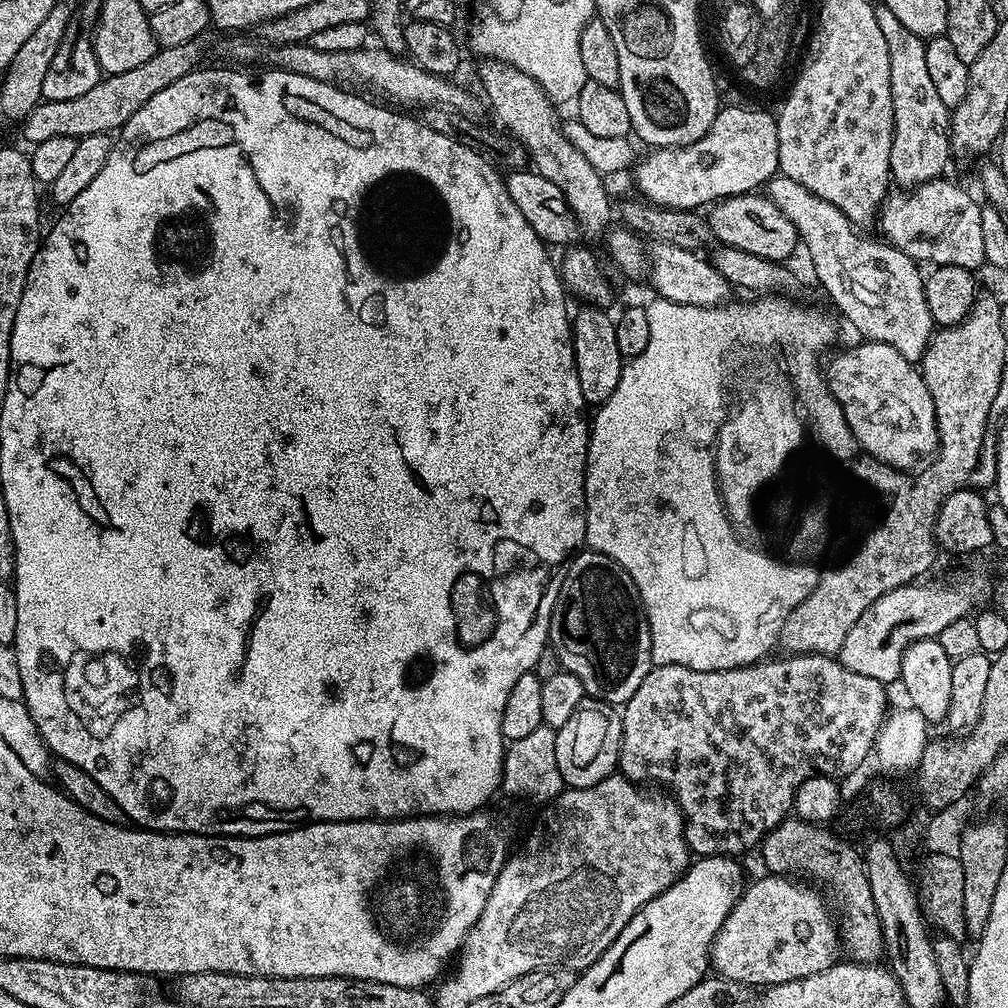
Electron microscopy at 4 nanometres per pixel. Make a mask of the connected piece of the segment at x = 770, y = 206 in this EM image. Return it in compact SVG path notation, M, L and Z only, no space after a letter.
M747 192L741 196L728 196L711 205L709 212L712 213L707 213L708 225L721 245L746 250L746 254L758 254L758 258L781 262L787 261L787 256L798 248L796 227L767 195Z

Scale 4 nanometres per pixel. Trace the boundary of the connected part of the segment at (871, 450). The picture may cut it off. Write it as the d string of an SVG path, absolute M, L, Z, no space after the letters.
M863 341L845 352L840 352L826 364L828 389L835 400L843 406L847 425L856 438L856 443L867 455L873 456L878 462L888 464L891 468L912 470L917 467L919 456L931 457L940 447L940 435L936 429L936 411L934 398L930 390L926 390L924 376L919 367L892 346L876 341Z

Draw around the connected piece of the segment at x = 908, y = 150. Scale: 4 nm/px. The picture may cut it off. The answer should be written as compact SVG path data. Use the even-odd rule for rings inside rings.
M880 6L876 8L878 27L886 37L886 46L890 50L890 94L894 102L894 134L890 146L891 179L900 183L899 187L911 190L920 184L929 184L932 180L945 175L944 167L952 156L950 139L950 109L938 98L926 67L926 43L915 36L895 14Z

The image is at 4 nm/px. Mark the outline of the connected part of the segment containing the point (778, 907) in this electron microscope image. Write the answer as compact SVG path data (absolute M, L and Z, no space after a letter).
M764 874L761 880L751 884L752 881L741 891L739 900L722 922L712 943L710 968L715 975L724 976L739 984L767 986L810 978L810 974L818 974L837 963L839 956L836 955L841 955L842 952L838 924L829 901L824 901L815 892L815 887L796 878L775 874Z

